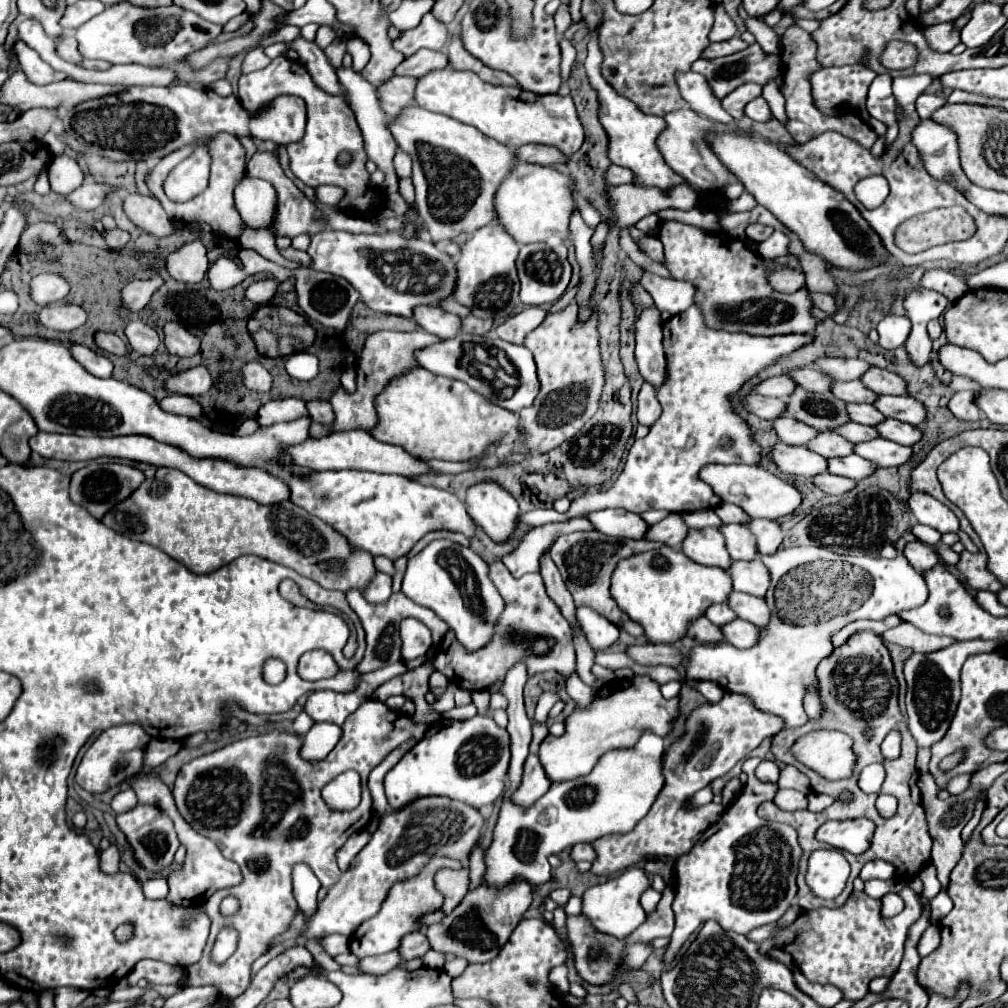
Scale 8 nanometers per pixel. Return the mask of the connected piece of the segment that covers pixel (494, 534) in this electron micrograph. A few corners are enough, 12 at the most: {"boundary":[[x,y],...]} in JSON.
{"boundary":[[495,480],[469,486],[465,508],[495,542],[507,540],[521,514]]}

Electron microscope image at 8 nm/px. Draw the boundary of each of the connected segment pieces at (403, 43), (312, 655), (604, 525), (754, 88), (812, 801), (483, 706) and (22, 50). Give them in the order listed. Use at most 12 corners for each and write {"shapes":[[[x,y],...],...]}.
{"shapes":[[[425,14],[421,24],[393,42],[405,56],[441,50],[447,26]],[[323,650],[299,660],[303,680],[337,676],[339,666]],[[623,508],[587,516],[593,528],[613,538],[643,538],[647,524]],[[759,84],[735,88],[721,104],[735,120],[745,106],[761,96]],[[811,792],[807,796],[809,810],[819,812],[831,806],[835,799]],[[473,691],[471,700],[481,714],[487,712],[489,692]],[[15,44],[21,70],[33,84],[45,86],[55,80],[65,80],[53,72],[49,64],[27,48]]]}

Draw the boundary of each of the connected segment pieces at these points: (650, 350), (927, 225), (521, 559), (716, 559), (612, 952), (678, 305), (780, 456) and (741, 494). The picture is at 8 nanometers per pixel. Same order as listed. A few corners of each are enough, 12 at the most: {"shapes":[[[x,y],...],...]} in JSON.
{"shapes":[[[645,310],[637,322],[635,358],[645,382],[665,380],[661,318]],[[962,207],[903,222],[895,244],[915,254],[975,230]],[[585,518],[533,528],[503,556],[521,578],[537,572],[537,556],[567,532],[591,530]],[[689,528],[681,552],[693,562],[729,570],[717,528]],[[567,918],[577,974],[605,984],[617,972],[623,942],[587,918]],[[645,271],[640,283],[661,312],[694,304],[695,287]],[[777,442],[769,452],[781,472],[815,476],[827,470],[823,456],[805,446]],[[707,464],[699,477],[751,518],[781,518],[801,494],[747,464]]]}

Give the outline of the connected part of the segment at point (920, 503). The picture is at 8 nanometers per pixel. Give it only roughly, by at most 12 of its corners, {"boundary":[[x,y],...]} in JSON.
{"boundary":[[915,490],[909,508],[919,524],[941,534],[955,532],[966,550],[977,552],[961,532],[957,516],[933,496]]}

